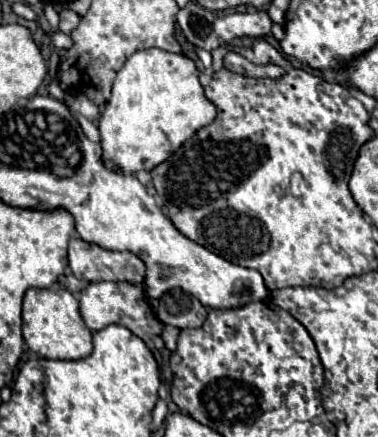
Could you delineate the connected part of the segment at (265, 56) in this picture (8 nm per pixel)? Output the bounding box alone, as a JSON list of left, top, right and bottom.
[252,38,288,66]

